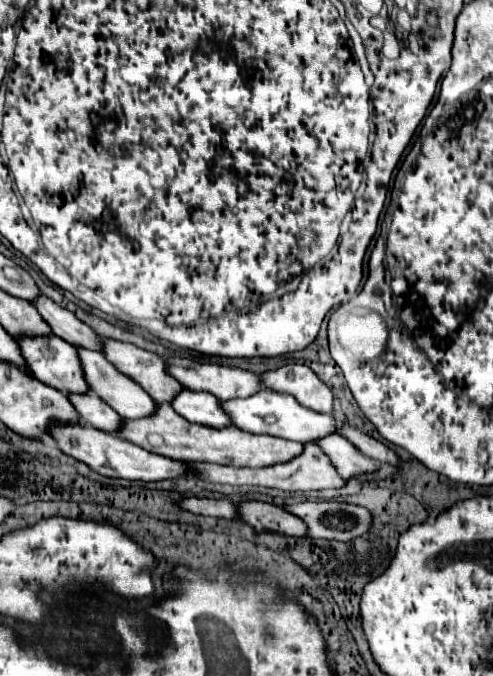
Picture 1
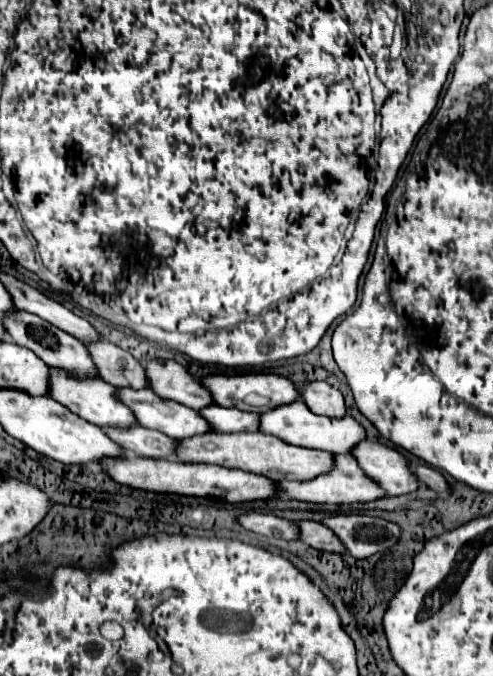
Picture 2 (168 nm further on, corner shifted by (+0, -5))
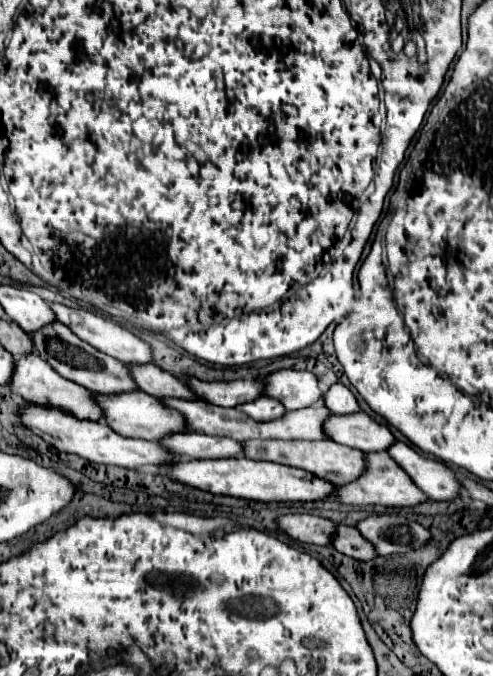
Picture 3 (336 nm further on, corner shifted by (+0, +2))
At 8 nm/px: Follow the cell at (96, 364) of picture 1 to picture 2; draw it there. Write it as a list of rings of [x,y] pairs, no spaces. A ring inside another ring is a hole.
[[[118,387],[118,399],[134,411],[138,425],[146,429],[156,429],[172,439],[184,439],[198,433],[210,431],[208,423],[194,411],[176,401],[160,399],[150,389],[130,389]]]

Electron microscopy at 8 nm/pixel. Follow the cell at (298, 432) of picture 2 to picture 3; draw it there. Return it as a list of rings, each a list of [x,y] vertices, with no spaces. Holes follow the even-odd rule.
[[[366,412],[330,416],[326,422],[326,432],[334,442],[358,448],[362,452],[380,452],[396,442],[388,426],[378,424]]]

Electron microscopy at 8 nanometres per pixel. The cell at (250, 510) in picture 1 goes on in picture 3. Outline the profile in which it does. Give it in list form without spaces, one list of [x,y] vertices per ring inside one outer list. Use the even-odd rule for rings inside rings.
[[[338,526],[338,534],[334,538],[334,548],[354,560],[374,560],[378,552],[374,552],[374,546],[362,538],[358,528],[352,526]]]

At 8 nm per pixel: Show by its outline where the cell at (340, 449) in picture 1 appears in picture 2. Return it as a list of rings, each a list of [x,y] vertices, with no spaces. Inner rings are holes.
[[[364,439],[350,449],[358,465],[374,483],[384,487],[388,495],[404,495],[418,487],[418,479],[408,469],[408,461],[392,447]]]

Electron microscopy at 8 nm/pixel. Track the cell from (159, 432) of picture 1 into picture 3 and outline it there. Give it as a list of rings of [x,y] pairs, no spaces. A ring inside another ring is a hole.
[[[248,440],[248,442],[244,442],[244,456],[252,458],[252,460],[268,460],[268,462],[294,466],[294,468],[304,468],[304,470],[312,472],[314,476],[326,478],[338,486],[354,482],[358,478],[358,474],[362,474],[366,470],[366,454],[364,452],[344,446],[344,444],[330,442],[330,440],[316,440],[316,442],[308,442],[308,440]]]

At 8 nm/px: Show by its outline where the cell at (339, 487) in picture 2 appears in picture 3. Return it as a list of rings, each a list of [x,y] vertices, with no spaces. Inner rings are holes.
[[[370,452],[366,454],[366,460],[368,460],[368,466],[356,482],[338,486],[336,498],[340,502],[352,504],[352,506],[386,506],[386,508],[410,508],[416,504],[432,502],[432,498],[428,498],[418,486],[414,486],[414,482],[410,482],[410,476],[396,464],[396,460],[392,460],[390,454]]]

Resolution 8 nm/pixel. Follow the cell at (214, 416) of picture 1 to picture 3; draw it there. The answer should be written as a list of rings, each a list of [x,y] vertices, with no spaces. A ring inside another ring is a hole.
[[[262,396],[254,402],[246,402],[246,404],[240,404],[238,410],[246,412],[252,420],[258,420],[258,422],[268,422],[268,420],[276,420],[278,416],[282,416],[286,412],[286,408],[282,406],[280,400],[274,400],[270,396]]]

